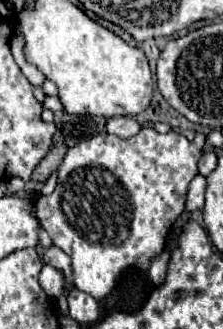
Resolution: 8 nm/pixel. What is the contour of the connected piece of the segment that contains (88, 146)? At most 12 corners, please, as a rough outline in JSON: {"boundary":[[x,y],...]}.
{"boundary":[[207,135],[69,147],[35,201],[95,299],[147,271]]}

